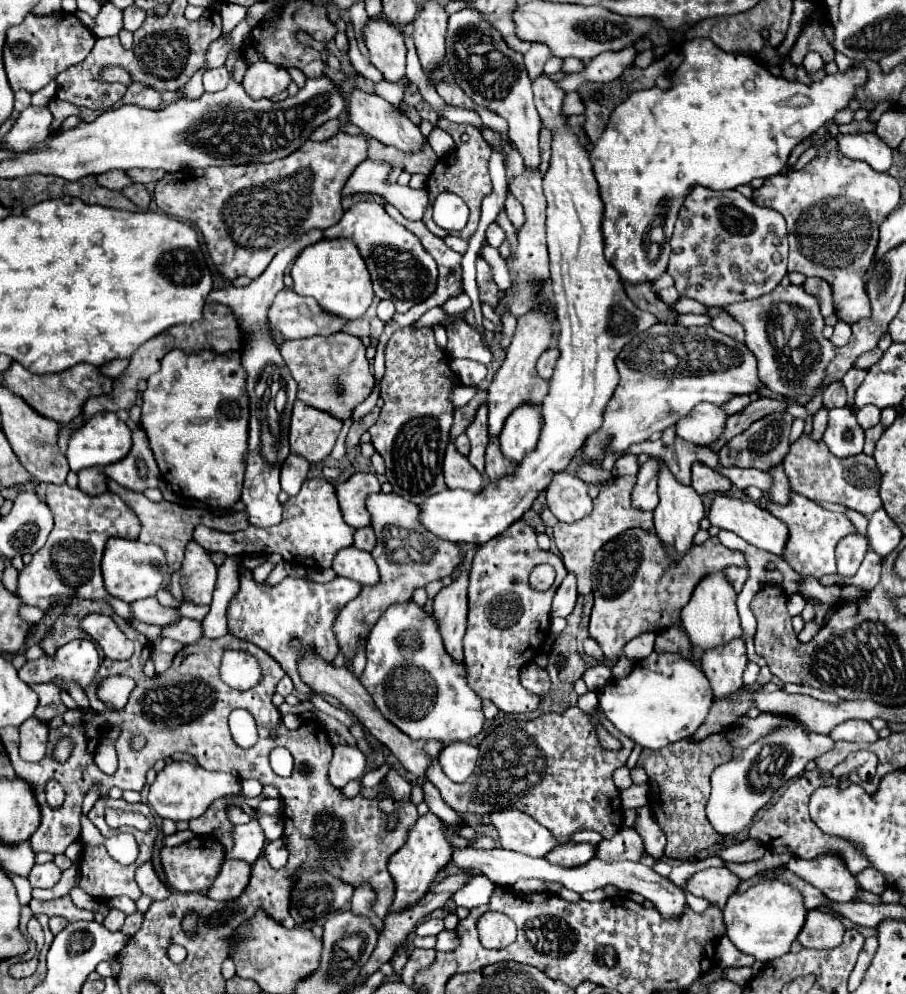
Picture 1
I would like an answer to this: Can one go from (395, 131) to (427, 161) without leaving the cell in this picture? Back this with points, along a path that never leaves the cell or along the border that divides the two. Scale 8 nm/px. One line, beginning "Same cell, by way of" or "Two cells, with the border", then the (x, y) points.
Two cells, with the border (369, 138), (377, 139), (380, 143), (384, 143), (384, 145), (397, 147), (406, 153), (419, 151), (424, 146), (424, 143), (427, 142)

